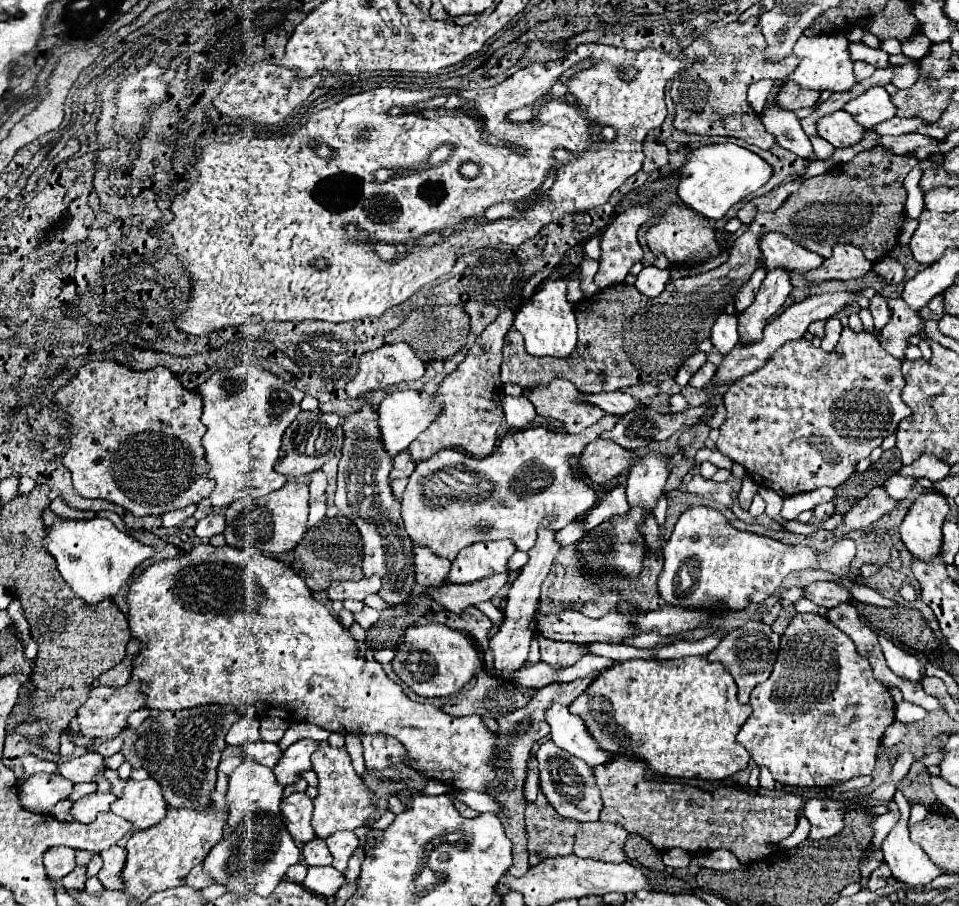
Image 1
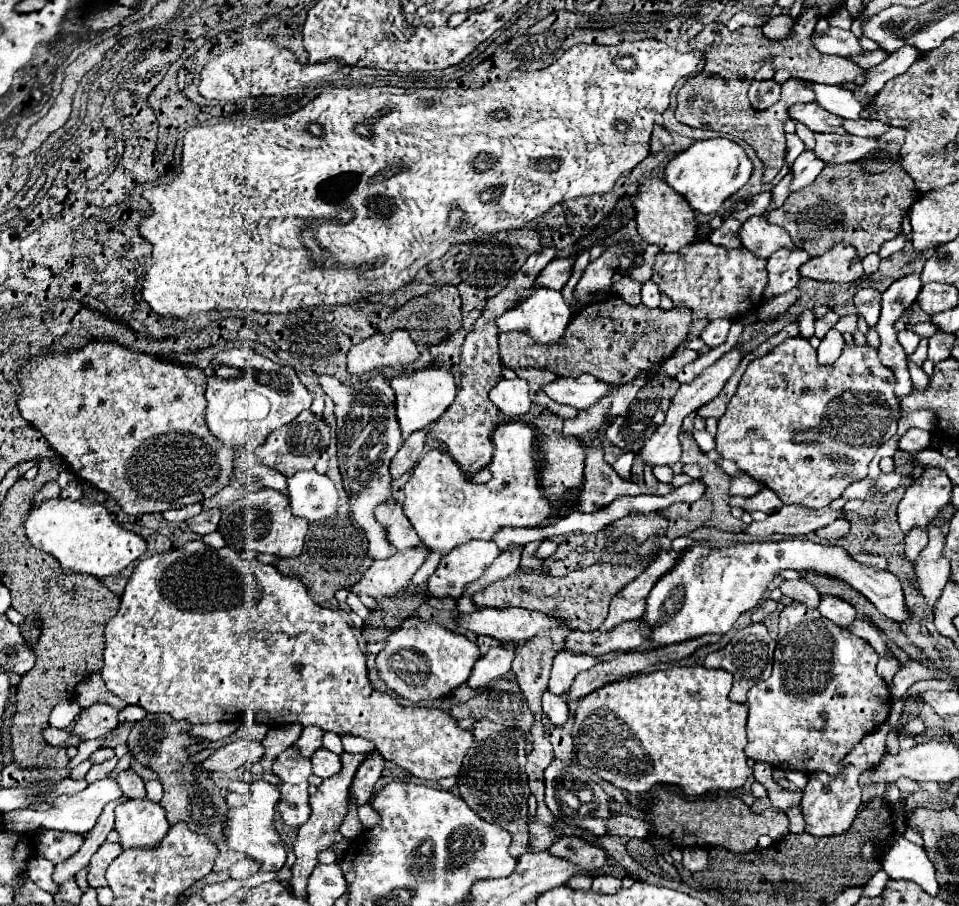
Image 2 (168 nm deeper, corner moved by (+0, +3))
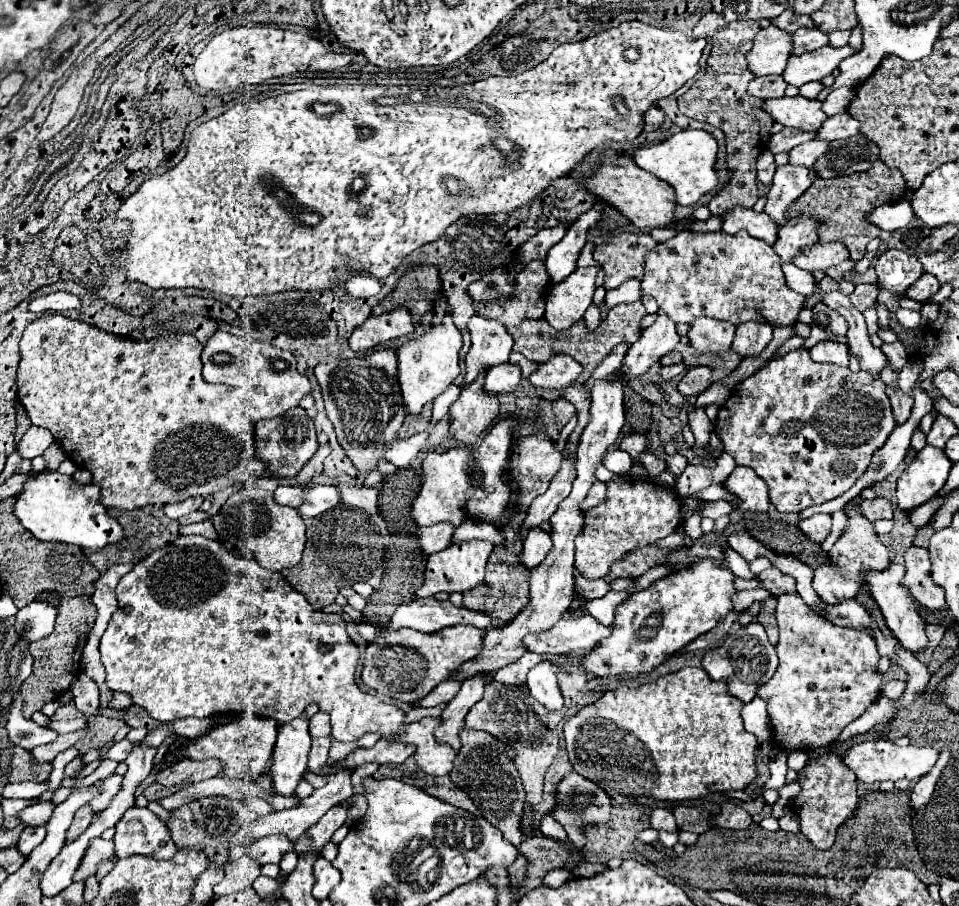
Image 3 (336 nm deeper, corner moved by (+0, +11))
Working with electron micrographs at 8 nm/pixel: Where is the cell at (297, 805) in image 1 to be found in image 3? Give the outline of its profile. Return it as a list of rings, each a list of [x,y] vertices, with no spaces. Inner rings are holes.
[[[305,714],[279,726],[269,776],[273,778],[273,786],[281,796],[295,794],[295,788],[307,770],[309,748],[309,718]]]

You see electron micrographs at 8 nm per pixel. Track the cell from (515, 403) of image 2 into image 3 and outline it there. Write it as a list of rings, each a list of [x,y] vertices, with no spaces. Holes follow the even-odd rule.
[[[497,364],[491,366],[485,374],[485,382],[483,388],[485,392],[497,392],[497,394],[505,394],[515,390],[515,386],[521,380],[521,368],[515,364]]]

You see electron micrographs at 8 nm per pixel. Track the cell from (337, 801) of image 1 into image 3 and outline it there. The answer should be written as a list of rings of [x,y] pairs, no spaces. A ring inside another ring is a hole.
[[[313,738],[311,750],[309,750],[309,770],[311,772],[319,772],[329,756],[329,746],[331,746],[331,738]]]

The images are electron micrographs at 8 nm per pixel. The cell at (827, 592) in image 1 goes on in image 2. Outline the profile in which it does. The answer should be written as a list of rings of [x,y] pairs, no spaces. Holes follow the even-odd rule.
[[[787,580],[779,586],[779,590],[785,596],[789,596],[791,600],[797,600],[809,608],[817,608],[819,600],[821,600],[819,590],[813,584],[809,584],[807,580]]]

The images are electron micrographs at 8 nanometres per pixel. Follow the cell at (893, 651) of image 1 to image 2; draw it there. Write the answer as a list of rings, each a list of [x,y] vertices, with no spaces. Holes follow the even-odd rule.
[[[887,650],[887,654],[879,658],[877,674],[879,674],[887,684],[889,684],[889,682],[891,682],[891,678],[897,674],[897,670],[899,670],[899,668],[901,668],[899,660],[893,656],[893,652],[891,652],[891,650]]]

